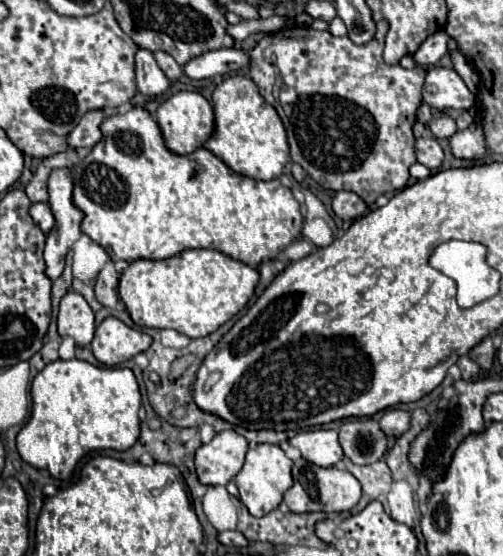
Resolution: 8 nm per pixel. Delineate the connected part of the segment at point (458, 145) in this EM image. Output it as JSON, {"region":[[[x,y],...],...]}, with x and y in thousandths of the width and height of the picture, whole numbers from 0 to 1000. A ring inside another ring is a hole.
{"region":[[[936,223],[928,234],[913,234],[905,245],[893,248],[893,259],[897,259],[901,277],[909,284],[952,288],[968,273],[964,248],[960,248],[960,234],[948,223]]]}

